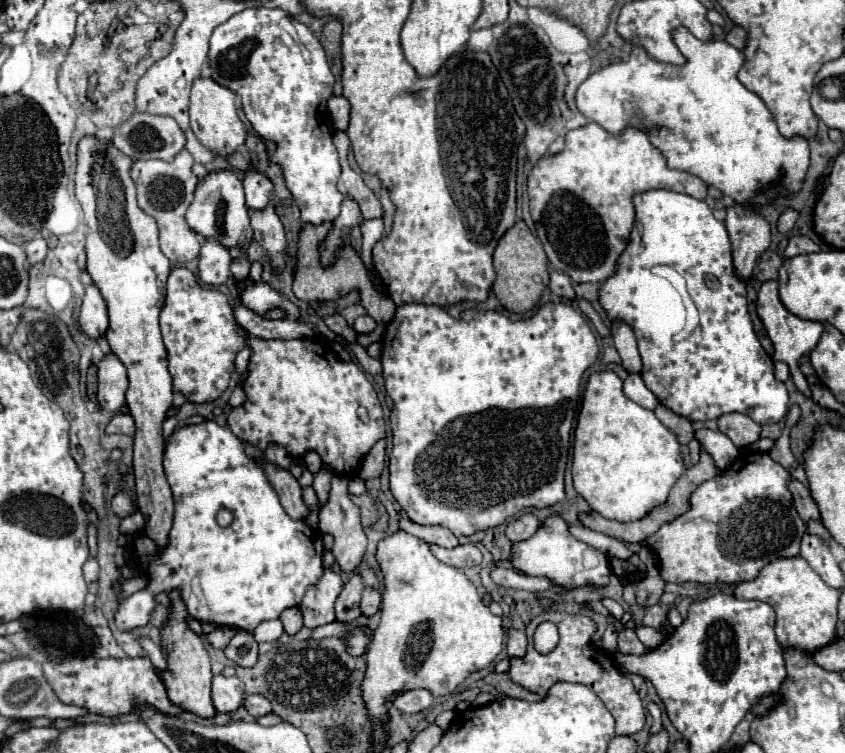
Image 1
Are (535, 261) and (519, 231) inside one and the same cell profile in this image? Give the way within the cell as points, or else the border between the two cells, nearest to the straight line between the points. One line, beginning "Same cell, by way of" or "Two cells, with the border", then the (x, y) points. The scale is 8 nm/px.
Same cell, by way of (519, 248)

